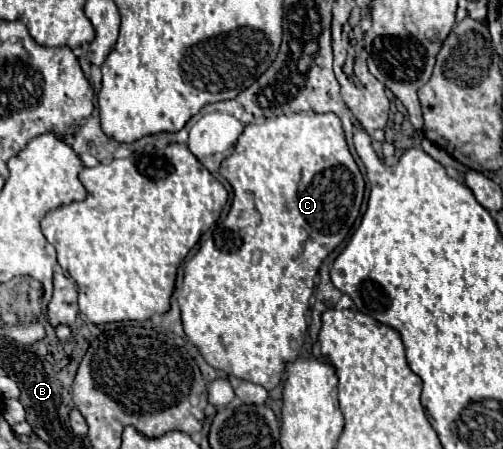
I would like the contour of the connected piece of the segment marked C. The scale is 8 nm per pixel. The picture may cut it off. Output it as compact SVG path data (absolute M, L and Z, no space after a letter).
M305 110L305 112L291 112L291 114L273 114L273 116L269 116L269 118L263 119L271 119L278 117L277 120L273 120L273 122L267 122L267 124L249 124L249 126L245 126L245 130L243 130L243 134L239 136L239 140L237 140L237 144L235 144L235 150L233 150L233 154L231 156L227 156L223 162L221 162L221 176L233 186L233 204L231 204L231 210L229 210L227 220L221 220L219 224L227 222L227 228L213 228L213 230L209 230L207 234L203 234L203 242L201 242L201 246L199 246L199 252L185 264L185 270L183 270L183 288L181 288L181 294L179 294L179 308L181 308L181 321L183 325L183 330L185 335L197 348L199 348L199 352L201 352L201 356L205 358L205 362L207 364L211 364L213 368L217 368L217 370L223 370L225 374L229 374L229 376L235 376L235 378L241 378L241 380L247 380L247 382L253 382L253 384L261 384L263 388L267 388L267 390L273 390L279 382L281 382L281 376L283 376L283 372L285 372L285 366L287 366L287 362L293 362L293 360L297 360L299 358L299 354L301 354L301 348L303 348L303 341L305 334L307 333L307 310L309 310L309 300L311 300L311 296L313 296L313 278L317 276L317 270L319 270L319 266L321 266L321 262L345 240L345 236L349 234L349 230L353 228L353 222L357 220L357 216L359 216L359 208L361 208L361 200L363 200L363 178L361 178L361 172L359 172L359 168L357 168L357 164L355 164L355 160L353 160L353 156L351 156L351 152L349 152L349 146L347 146L347 140L345 140L345 134L343 134L343 126L341 126L341 120L333 114L333 112L313 112L313 110Z

